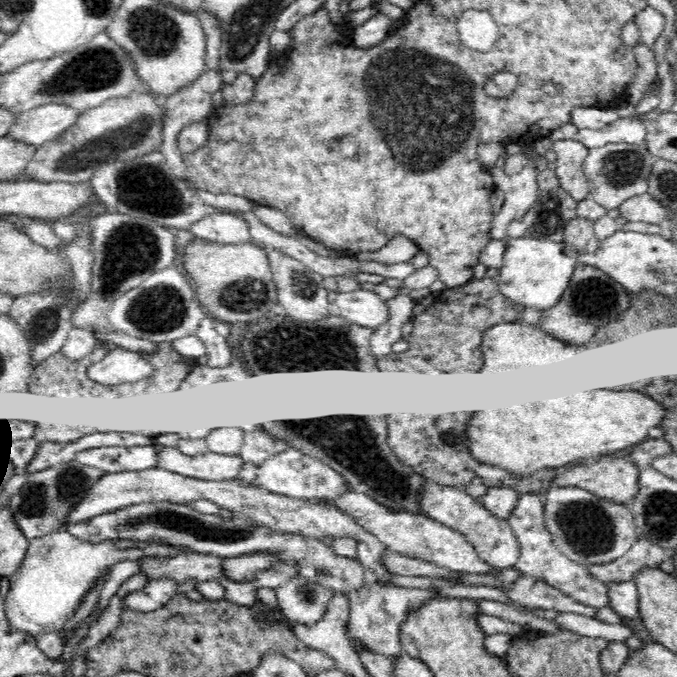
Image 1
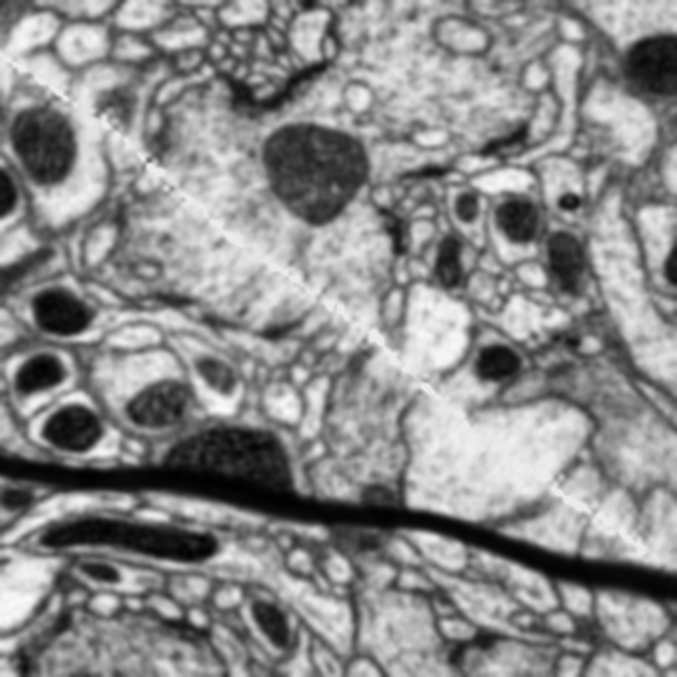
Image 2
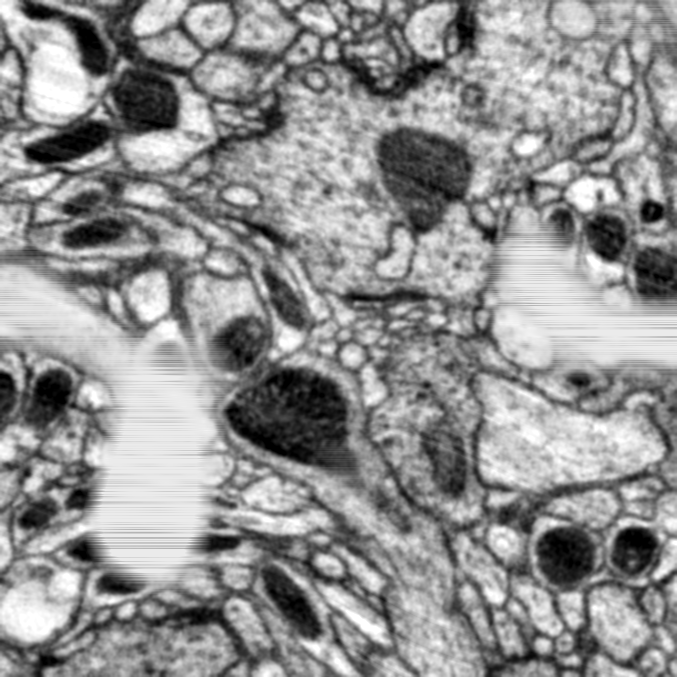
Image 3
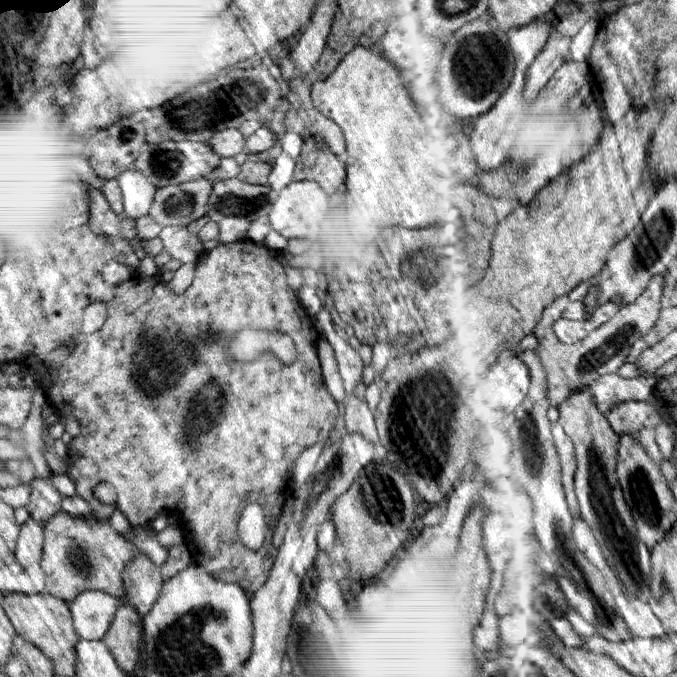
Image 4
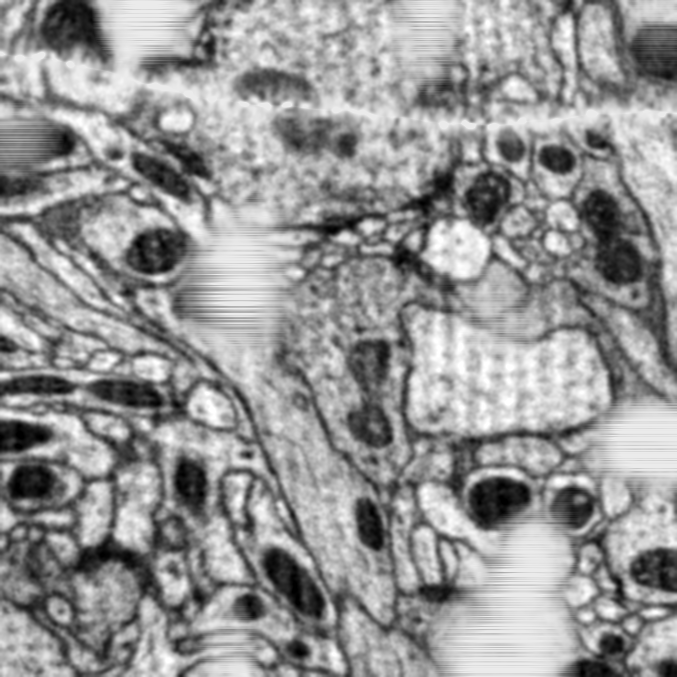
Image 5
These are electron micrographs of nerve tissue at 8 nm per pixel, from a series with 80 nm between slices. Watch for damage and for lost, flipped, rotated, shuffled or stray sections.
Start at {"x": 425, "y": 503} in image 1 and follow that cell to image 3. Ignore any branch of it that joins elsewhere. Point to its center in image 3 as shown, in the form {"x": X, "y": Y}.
{"x": 494, "y": 583}

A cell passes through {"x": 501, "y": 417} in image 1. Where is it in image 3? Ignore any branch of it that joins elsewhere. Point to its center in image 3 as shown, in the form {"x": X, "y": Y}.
{"x": 530, "y": 441}

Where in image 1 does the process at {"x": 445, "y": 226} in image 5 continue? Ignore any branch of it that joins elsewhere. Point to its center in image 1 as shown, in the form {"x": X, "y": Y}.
{"x": 538, "y": 273}

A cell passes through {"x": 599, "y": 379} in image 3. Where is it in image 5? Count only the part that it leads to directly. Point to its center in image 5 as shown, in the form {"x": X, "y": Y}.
{"x": 500, "y": 288}

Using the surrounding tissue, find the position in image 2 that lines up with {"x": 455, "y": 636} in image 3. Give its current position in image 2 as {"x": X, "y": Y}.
{"x": 411, "y": 606}

